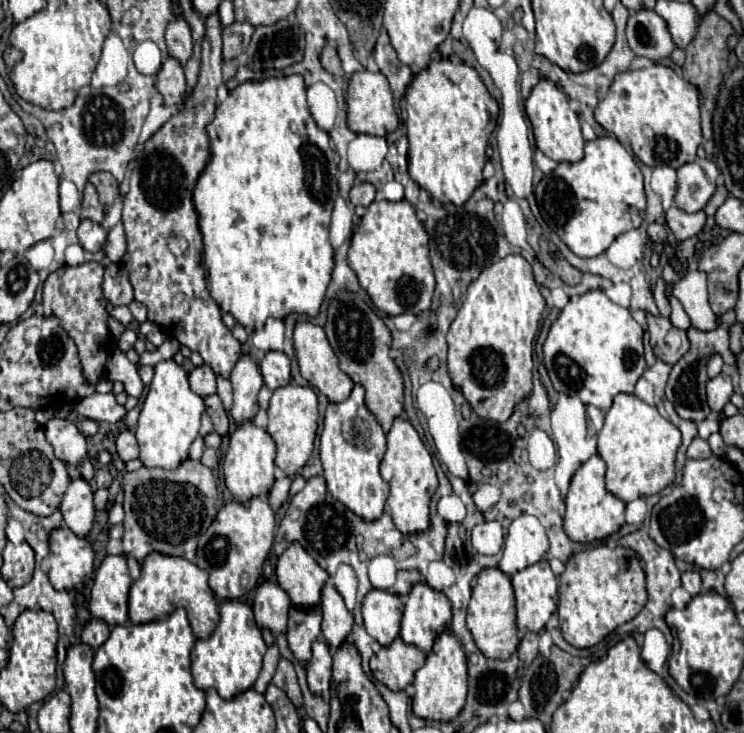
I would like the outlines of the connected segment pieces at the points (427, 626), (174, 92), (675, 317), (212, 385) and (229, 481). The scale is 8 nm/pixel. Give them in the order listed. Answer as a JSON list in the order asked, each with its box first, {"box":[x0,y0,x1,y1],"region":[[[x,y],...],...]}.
[{"box":[400,582,450,654],"region":[[[418,582],[408,594],[408,602],[404,606],[400,638],[428,654],[434,640],[448,630],[450,622],[450,600],[442,592],[432,590],[428,584]]]},{"box":[156,58,186,106],"region":[[[166,58],[160,72],[156,74],[156,90],[162,96],[166,106],[180,104],[186,96],[186,80],[184,70],[174,62],[174,58]]]},{"box":[666,282,692,330],"region":[[[670,282],[670,284],[666,284],[668,288],[666,288],[666,298],[668,298],[668,302],[670,302],[670,306],[672,306],[672,314],[670,314],[670,322],[676,326],[676,328],[682,328],[682,330],[688,330],[692,324],[690,324],[690,318],[688,318],[688,314],[684,312],[684,308],[682,308],[682,304],[672,296],[672,286],[674,286],[674,282]]]},{"box":[190,366,216,398],"region":[[[200,366],[200,368],[194,368],[192,374],[190,374],[190,388],[192,392],[196,392],[198,396],[206,398],[210,394],[216,394],[216,376],[214,372],[210,370],[210,366]]]},{"box":[224,422,276,506],"region":[[[254,422],[240,424],[228,442],[228,452],[224,458],[224,482],[234,500],[248,506],[248,502],[256,496],[264,496],[270,492],[274,484],[274,456],[276,456],[276,444],[270,438],[270,434],[264,428],[254,426]]]}]

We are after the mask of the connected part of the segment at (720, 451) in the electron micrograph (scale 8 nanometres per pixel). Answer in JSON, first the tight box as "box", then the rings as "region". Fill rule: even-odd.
{"box":[708,434,726,458],"region":[[[712,434],[712,436],[708,438],[708,444],[710,444],[712,454],[714,454],[716,458],[724,458],[724,454],[726,454],[726,444],[724,444],[724,440],[722,440],[720,434]]]}

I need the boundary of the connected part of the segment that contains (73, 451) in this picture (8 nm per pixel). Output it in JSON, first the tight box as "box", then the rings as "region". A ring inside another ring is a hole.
{"box":[44,418,86,466],"region":[[[52,418],[44,424],[44,432],[58,460],[78,466],[86,458],[86,438],[72,420]]]}

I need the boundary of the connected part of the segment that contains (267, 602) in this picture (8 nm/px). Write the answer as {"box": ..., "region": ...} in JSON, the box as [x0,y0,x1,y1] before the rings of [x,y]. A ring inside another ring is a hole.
{"box":[252,580,290,634],"region":[[[264,580],[254,592],[252,610],[256,616],[258,628],[268,628],[274,634],[286,632],[290,598],[278,584]]]}

